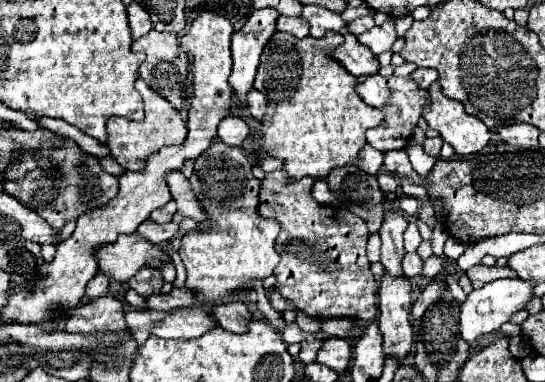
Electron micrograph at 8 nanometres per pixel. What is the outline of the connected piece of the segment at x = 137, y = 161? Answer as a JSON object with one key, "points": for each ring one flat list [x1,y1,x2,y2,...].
{"points":[[142,79,136,81,136,89,140,91,146,107,146,119,142,123,128,121,124,117,110,117,108,119,108,147,112,151,112,157,130,171,140,171,146,165,146,157,160,151,166,145,180,145,186,139,188,127,186,119,180,115,178,109,170,105,164,97,160,97,154,89,150,89]]}

